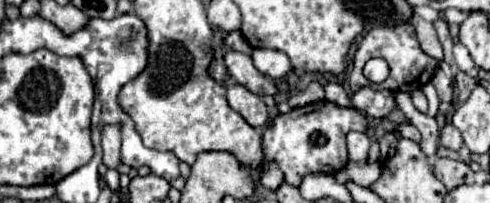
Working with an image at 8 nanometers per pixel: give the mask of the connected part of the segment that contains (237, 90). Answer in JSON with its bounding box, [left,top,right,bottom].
[227,84,269,128]

